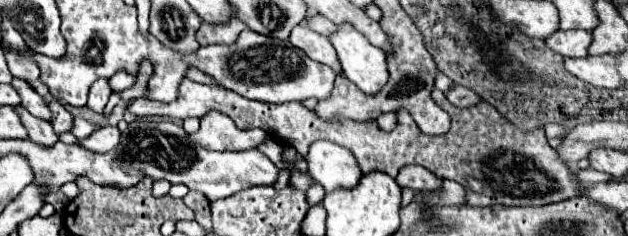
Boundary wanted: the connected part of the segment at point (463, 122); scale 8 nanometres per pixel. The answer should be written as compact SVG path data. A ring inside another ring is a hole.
M184 81L180 85L180 95L172 103L158 103L158 101L146 101L144 97L128 103L128 111L132 111L138 117L148 115L164 115L174 119L188 119L196 117L202 119L210 111L220 111L228 115L238 129L262 129L270 137L280 139L282 143L290 143L298 155L306 157L308 147L316 139L326 139L332 143L338 143L354 153L358 159L362 173L368 175L372 171L382 171L390 177L396 177L396 173L404 165L422 165L428 171L432 171L440 179L452 179L464 185L466 189L466 205L474 207L486 207L494 205L496 201L500 205L550 205L558 201L566 201L570 197L582 195L582 183L574 175L574 171L558 157L556 149L552 149L546 141L546 135L542 129L522 133L516 125L510 125L508 121L502 121L498 117L498 111L492 105L486 105L484 101L466 109L450 105L446 101L446 95L438 89L432 91L434 103L448 111L452 119L450 133L442 137L426 137L418 125L414 125L414 119L408 109L398 109L398 125L390 133L382 133L376 125L376 121L370 123L356 123L356 121L326 121L320 119L314 111L306 109L302 103L286 103L286 105L270 105L262 101L250 101L244 97L238 97L236 93L230 93L220 87L210 87L194 81ZM466 177L474 177L482 181L482 193L476 193L470 189L470 185L464 181Z

